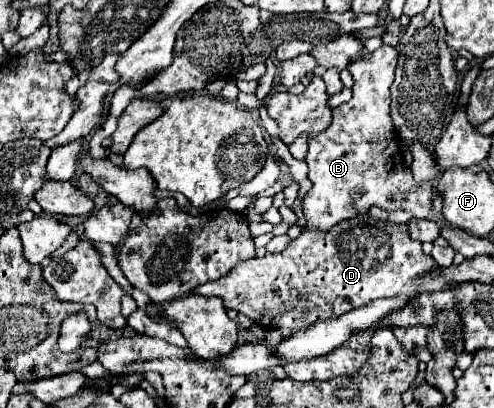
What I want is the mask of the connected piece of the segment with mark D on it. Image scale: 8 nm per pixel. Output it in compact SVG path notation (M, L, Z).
M353 217L337 223L327 233L315 233L315 229L303 229L297 239L283 253L267 253L263 259L251 259L235 265L227 277L221 277L215 283L201 285L193 293L203 297L221 297L225 309L235 309L237 313L247 315L257 325L265 329L279 329L283 337L299 329L307 329L313 321L339 317L351 309L371 303L375 297L395 297L403 287L403 281L427 275L437 269L437 263L423 253L421 243L413 241L407 233L407 225L395 225L381 219Z

